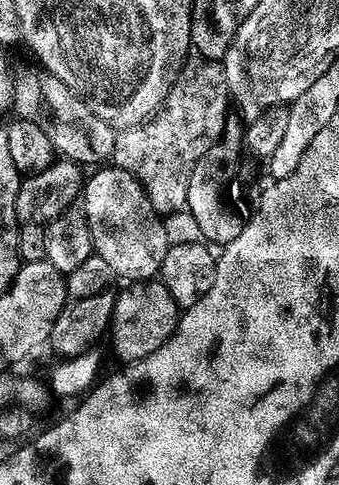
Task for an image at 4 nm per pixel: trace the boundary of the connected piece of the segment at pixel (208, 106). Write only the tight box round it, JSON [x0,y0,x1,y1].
[114,54,229,217]

